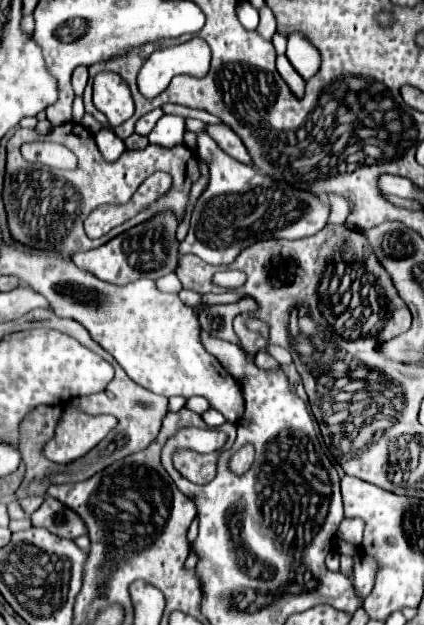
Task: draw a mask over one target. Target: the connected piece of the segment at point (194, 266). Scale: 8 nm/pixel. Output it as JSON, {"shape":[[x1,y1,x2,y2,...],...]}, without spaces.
{"shape":[[187,254,181,258,181,264,177,268,177,276,183,284,183,288,193,290,197,294,205,294,205,292,223,292,221,288,211,284,211,276,217,272,217,266,209,266,207,262,203,262,201,258,197,258,194,254]]}

